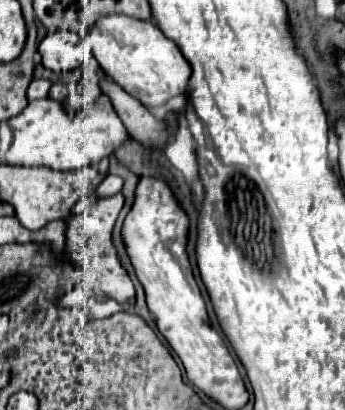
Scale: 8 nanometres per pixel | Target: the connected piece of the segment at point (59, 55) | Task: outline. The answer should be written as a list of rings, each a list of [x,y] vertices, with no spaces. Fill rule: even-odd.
[[[75,32],[47,34],[39,44],[39,54],[41,54],[43,66],[59,76],[73,72],[81,64],[77,60],[77,52],[75,52],[79,42],[81,42],[81,36]]]

